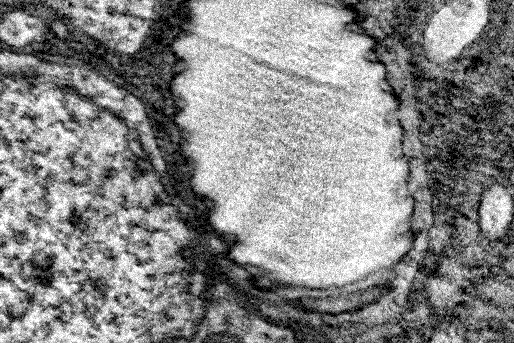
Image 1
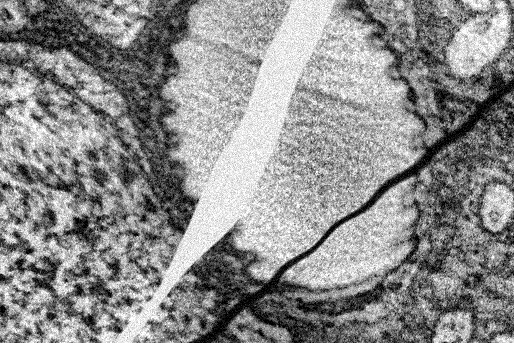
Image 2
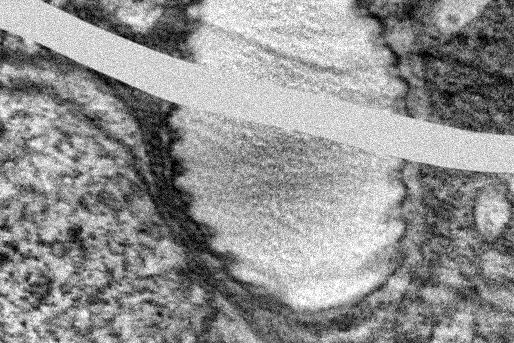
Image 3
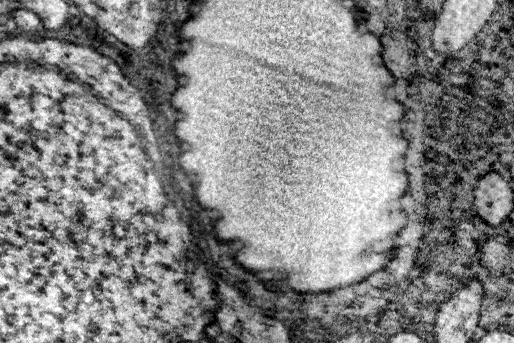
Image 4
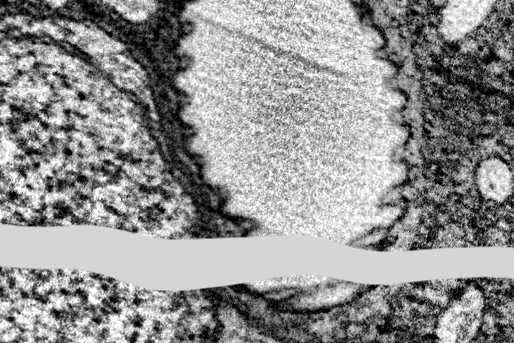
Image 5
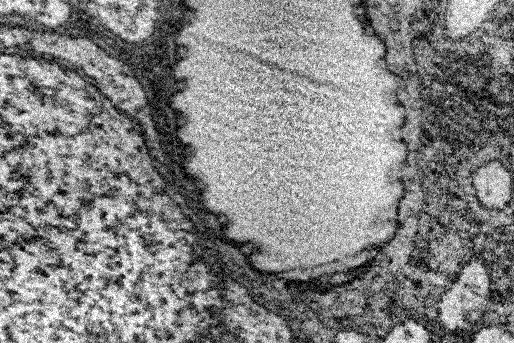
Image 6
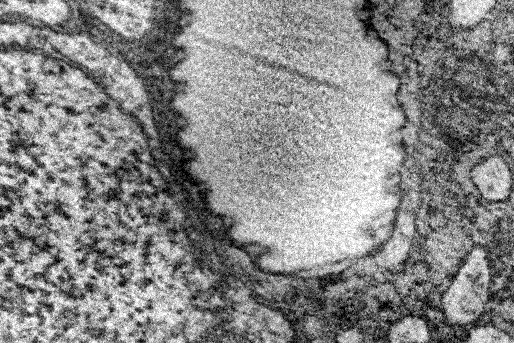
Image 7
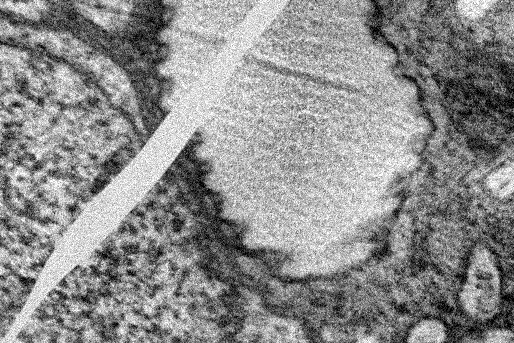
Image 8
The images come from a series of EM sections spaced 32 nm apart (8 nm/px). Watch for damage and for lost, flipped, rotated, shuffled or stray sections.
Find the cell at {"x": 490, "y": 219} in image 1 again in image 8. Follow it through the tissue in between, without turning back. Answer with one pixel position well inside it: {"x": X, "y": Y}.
{"x": 506, "y": 178}

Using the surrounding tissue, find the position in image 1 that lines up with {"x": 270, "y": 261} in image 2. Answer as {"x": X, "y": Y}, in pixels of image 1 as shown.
{"x": 253, "y": 243}

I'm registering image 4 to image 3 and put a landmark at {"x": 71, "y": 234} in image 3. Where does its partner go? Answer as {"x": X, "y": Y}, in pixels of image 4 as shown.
{"x": 74, "y": 220}

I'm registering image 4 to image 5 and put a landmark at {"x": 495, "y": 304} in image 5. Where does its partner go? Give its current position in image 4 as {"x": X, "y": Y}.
{"x": 497, "y": 290}

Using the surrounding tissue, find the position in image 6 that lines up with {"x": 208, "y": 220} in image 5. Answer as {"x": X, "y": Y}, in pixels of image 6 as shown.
{"x": 204, "y": 246}

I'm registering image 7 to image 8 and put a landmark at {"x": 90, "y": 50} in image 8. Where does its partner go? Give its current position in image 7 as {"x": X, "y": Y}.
{"x": 105, "y": 53}

